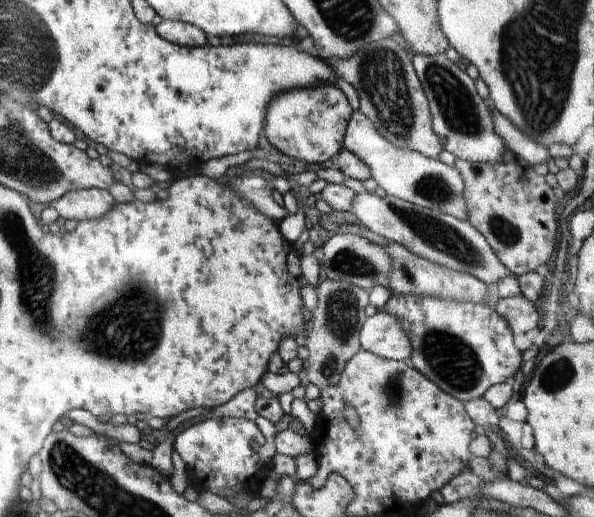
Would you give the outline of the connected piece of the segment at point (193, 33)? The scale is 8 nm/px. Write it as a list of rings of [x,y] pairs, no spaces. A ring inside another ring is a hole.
[[[157,19],[154,28],[160,37],[181,46],[194,47],[208,44],[206,34],[200,28],[186,22]]]

